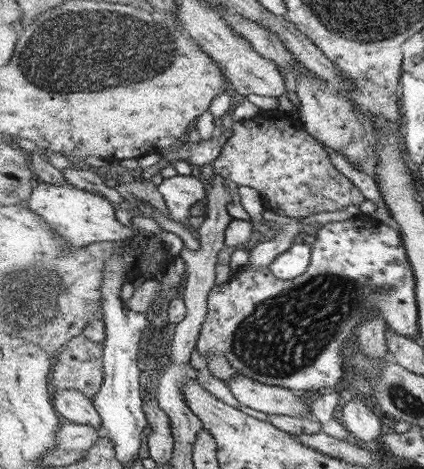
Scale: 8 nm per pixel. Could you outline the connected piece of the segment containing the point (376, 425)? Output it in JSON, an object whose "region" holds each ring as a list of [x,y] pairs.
{"region":[[[353,397],[340,407],[343,416],[343,427],[347,430],[352,441],[356,443],[378,443],[384,430],[378,410],[361,398]]]}

